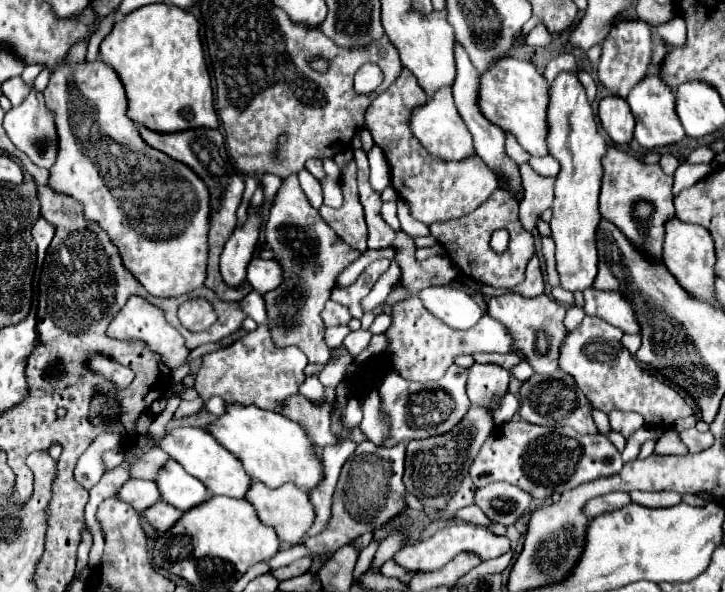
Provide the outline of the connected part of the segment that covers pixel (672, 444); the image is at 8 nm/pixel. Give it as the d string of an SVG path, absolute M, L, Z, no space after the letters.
M665 430L661 438L657 438L655 444L655 454L659 455L685 455L688 448L681 442L679 434L675 430Z

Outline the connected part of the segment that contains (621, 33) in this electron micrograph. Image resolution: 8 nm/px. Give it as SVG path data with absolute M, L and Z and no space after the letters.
M619 20L613 24L611 32L603 40L601 50L601 62L599 62L599 80L607 86L611 94L619 94L627 98L629 90L645 78L649 64L653 56L653 42L651 42L651 30L643 20Z

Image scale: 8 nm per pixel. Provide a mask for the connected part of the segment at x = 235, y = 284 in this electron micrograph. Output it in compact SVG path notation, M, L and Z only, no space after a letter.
M251 212L243 226L237 226L233 236L227 240L221 254L221 276L229 288L239 288L245 282L245 268L253 258L259 240L261 216Z

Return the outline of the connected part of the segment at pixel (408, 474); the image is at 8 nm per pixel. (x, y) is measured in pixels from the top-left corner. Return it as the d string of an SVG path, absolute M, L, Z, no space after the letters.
M471 406L469 412L463 416L461 424L457 424L457 428L451 428L449 432L441 436L409 442L407 458L405 458L405 478L403 478L407 492L417 496L419 500L453 494L455 488L461 486L463 478L469 474L469 466L473 464L479 448L487 440L493 426L495 424L493 424L493 416L489 408Z

